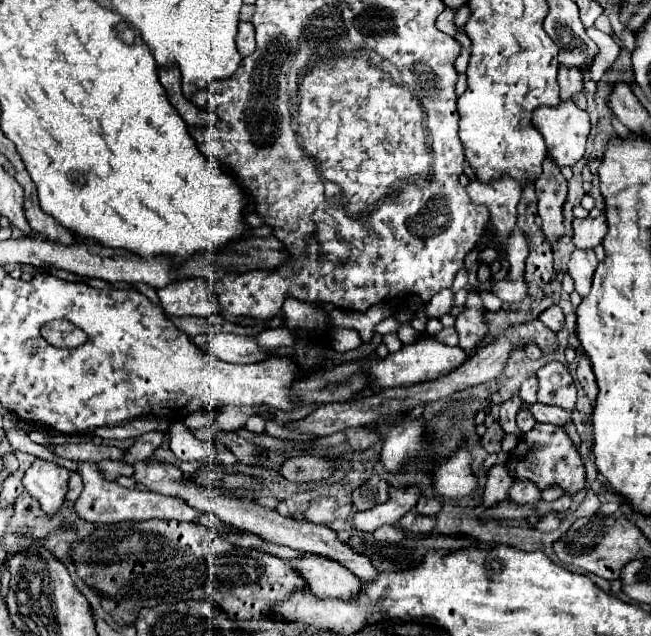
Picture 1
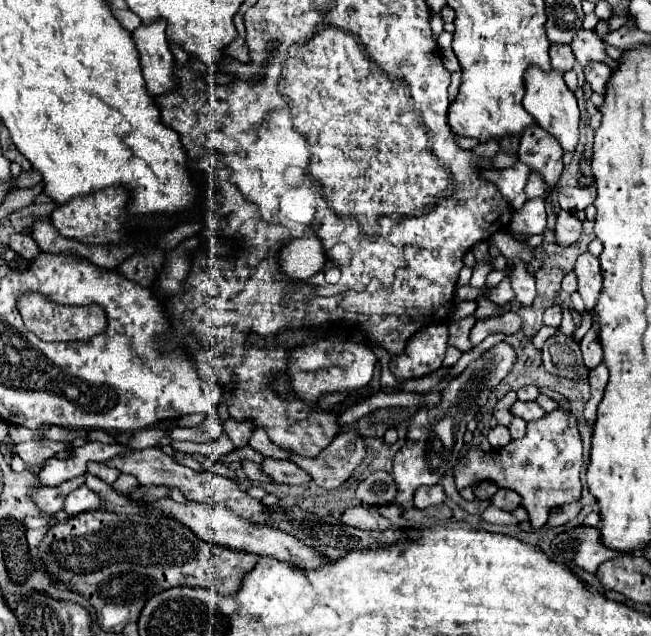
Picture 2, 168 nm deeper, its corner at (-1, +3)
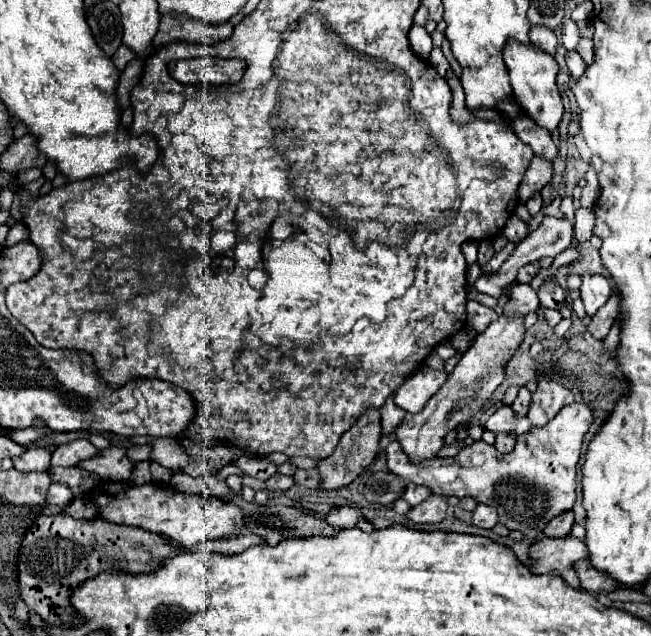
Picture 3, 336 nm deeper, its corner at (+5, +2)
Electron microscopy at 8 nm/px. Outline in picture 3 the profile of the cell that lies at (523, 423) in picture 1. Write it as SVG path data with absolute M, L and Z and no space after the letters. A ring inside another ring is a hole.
M500 432L500 434L496 434L496 450L498 452L510 452L512 448L514 448L514 444L516 444L516 436L514 434L510 434L510 432Z

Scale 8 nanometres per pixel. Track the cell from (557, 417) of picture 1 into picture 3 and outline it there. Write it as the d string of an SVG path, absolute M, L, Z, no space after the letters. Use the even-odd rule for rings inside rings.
M506 404L506 406L500 406L490 418L488 422L484 424L484 428L492 430L492 432L516 432L518 434L524 434L532 428L532 424L526 424L524 418L520 418L516 412L512 412L512 408Z

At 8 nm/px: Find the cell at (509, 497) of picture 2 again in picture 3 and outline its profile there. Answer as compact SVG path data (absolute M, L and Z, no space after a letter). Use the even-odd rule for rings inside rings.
M478 504L476 510L474 510L472 524L474 526L480 526L480 528L494 528L498 524L498 512L494 510L494 506Z

